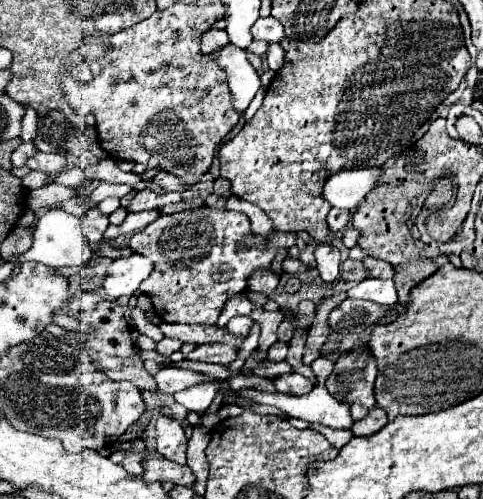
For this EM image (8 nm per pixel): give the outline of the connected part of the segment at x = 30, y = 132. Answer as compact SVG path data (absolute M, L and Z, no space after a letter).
M22 104L26 109L25 116L22 120L22 133L20 139L22 141L33 141L37 135L37 115L36 111L29 105Z

